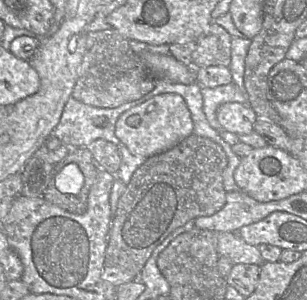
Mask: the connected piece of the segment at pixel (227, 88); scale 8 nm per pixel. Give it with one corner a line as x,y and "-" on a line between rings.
234,82
214,88
201,87
201,94
203,97
203,111
206,118
210,126
219,134
221,134
220,131
224,130
216,116
217,109
221,104
237,102
243,105
249,105
248,95
241,93

